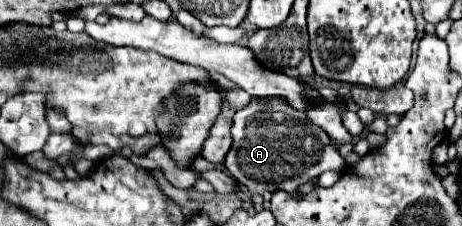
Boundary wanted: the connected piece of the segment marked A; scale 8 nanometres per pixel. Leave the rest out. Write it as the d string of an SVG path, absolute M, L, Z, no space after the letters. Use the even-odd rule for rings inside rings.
M278 96L270 98L252 98L250 104L234 114L234 124L232 124L232 150L226 156L226 170L240 180L240 184L246 186L250 196L262 196L266 192L274 190L286 190L286 192L296 192L300 182L312 182L326 170L340 170L346 166L344 158L338 154L334 146L330 146L330 136L322 130L316 128L308 120L308 116L292 106L286 104L286 100L280 100Z

